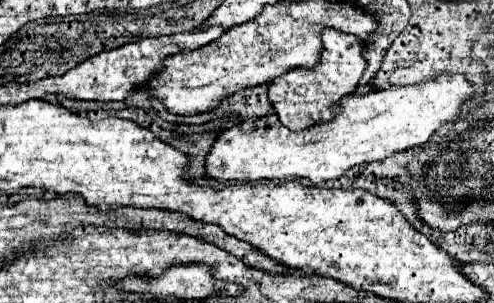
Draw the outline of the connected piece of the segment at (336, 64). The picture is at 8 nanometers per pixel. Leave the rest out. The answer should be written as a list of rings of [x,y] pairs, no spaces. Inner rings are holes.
[[[326,28],[322,32],[322,60],[310,70],[290,70],[288,74],[274,78],[268,88],[268,98],[280,118],[280,122],[290,130],[304,130],[318,122],[330,122],[338,114],[340,98],[352,94],[358,88],[360,78],[366,70],[366,60],[362,56],[364,46],[358,38]]]

